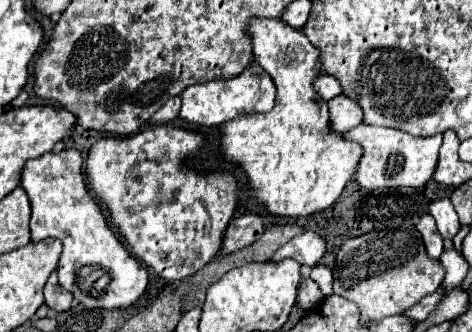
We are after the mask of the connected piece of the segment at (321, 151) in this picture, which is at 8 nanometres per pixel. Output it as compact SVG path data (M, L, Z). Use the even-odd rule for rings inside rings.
M251 18L245 32L251 38L253 62L273 78L277 88L275 106L265 116L237 116L235 120L221 124L219 152L225 162L235 164L245 172L251 186L251 198L271 216L303 218L321 212L323 208L329 208L341 196L345 184L353 180L353 168L357 168L357 158L361 158L361 146L347 142L343 134L329 132L327 102L317 100L317 92L313 92L313 80L319 76L319 52L313 48L313 44L309 44L309 40L305 40L301 30L287 28L287 24L281 24L281 20Z

